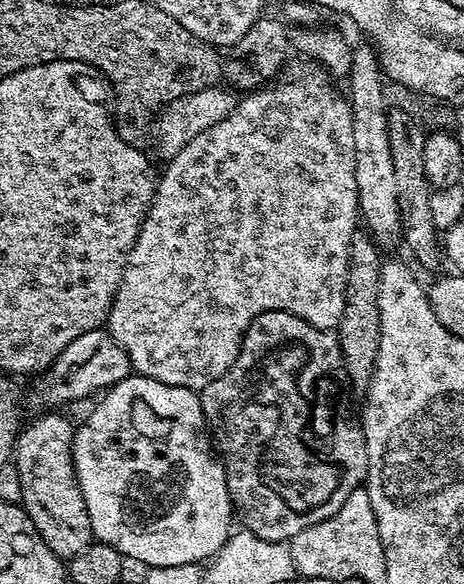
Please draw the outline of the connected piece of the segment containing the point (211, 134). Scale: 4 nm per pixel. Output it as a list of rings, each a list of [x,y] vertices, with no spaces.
[[[318,69],[305,70],[286,82],[277,80],[268,88],[248,93],[238,101],[236,108],[226,118],[219,120],[219,124],[207,128],[207,132],[199,132],[199,136],[195,136],[195,140],[191,140],[191,144],[187,144],[183,152],[168,159],[166,166],[169,167],[165,174],[163,170],[160,175],[156,195],[133,245],[107,323],[109,333],[129,354],[132,369],[144,378],[154,378],[172,386],[188,386],[190,390],[200,392],[207,384],[211,384],[211,380],[223,376],[223,372],[231,369],[239,356],[250,324],[258,321],[261,314],[268,310],[286,310],[320,330],[336,331],[340,327],[347,296],[349,249],[353,235],[359,230],[353,107],[342,91],[340,94],[333,90],[333,82],[327,77],[326,71]]]

